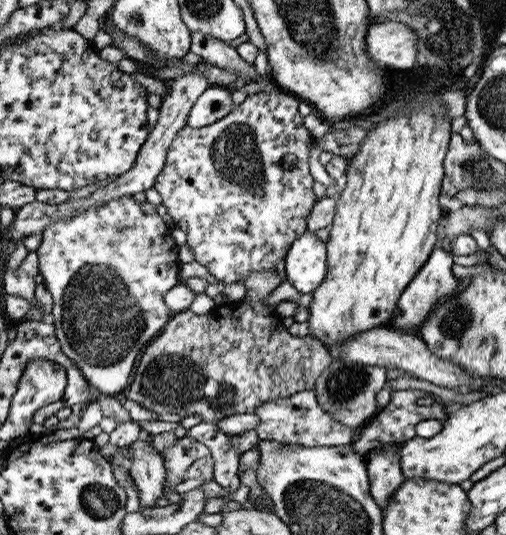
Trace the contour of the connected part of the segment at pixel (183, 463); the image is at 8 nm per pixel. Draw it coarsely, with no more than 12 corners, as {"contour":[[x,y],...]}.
{"contour":[[185,436],[166,449],[164,496],[170,503],[182,495],[174,488],[185,481],[187,469],[199,457],[195,439]]}

